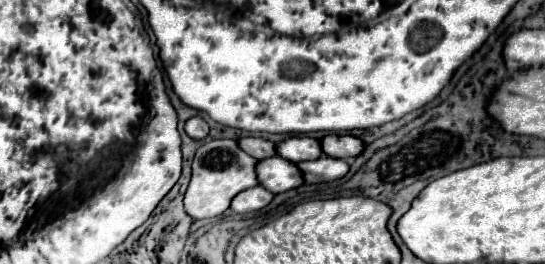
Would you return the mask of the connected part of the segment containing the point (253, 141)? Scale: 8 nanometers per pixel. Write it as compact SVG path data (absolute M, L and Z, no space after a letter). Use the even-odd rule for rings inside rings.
M240 137L238 139L238 147L242 147L242 151L250 153L250 157L254 157L258 161L276 155L274 143L262 139L262 137Z

